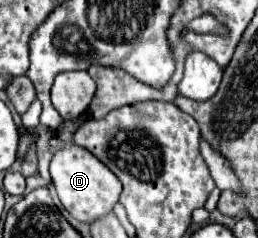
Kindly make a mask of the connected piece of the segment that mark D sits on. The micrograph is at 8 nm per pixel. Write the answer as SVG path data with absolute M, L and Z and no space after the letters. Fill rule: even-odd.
M70 144L54 154L50 162L50 176L64 208L76 220L82 220L82 222L94 222L96 218L108 214L118 202L118 196L122 192L122 184L110 172L110 168L98 162L98 158L90 156L90 152L86 152L84 148L78 148L78 144Z

